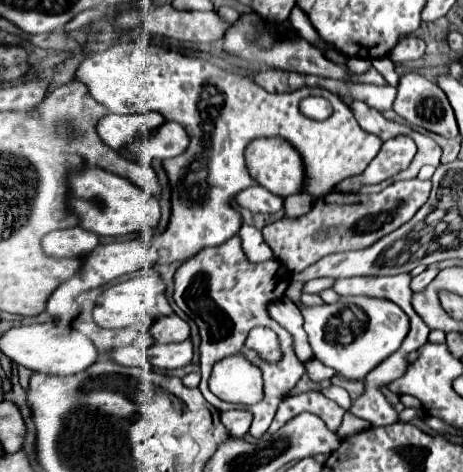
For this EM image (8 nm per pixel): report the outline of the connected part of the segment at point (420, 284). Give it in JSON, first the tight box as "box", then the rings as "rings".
{"box":[411,267,439,291],"rings":[[[429,267],[427,271],[423,271],[421,275],[417,275],[417,277],[413,277],[413,281],[411,281],[411,289],[413,291],[423,291],[433,279],[435,279],[435,275],[439,273],[439,269],[435,269],[435,267]]]}

